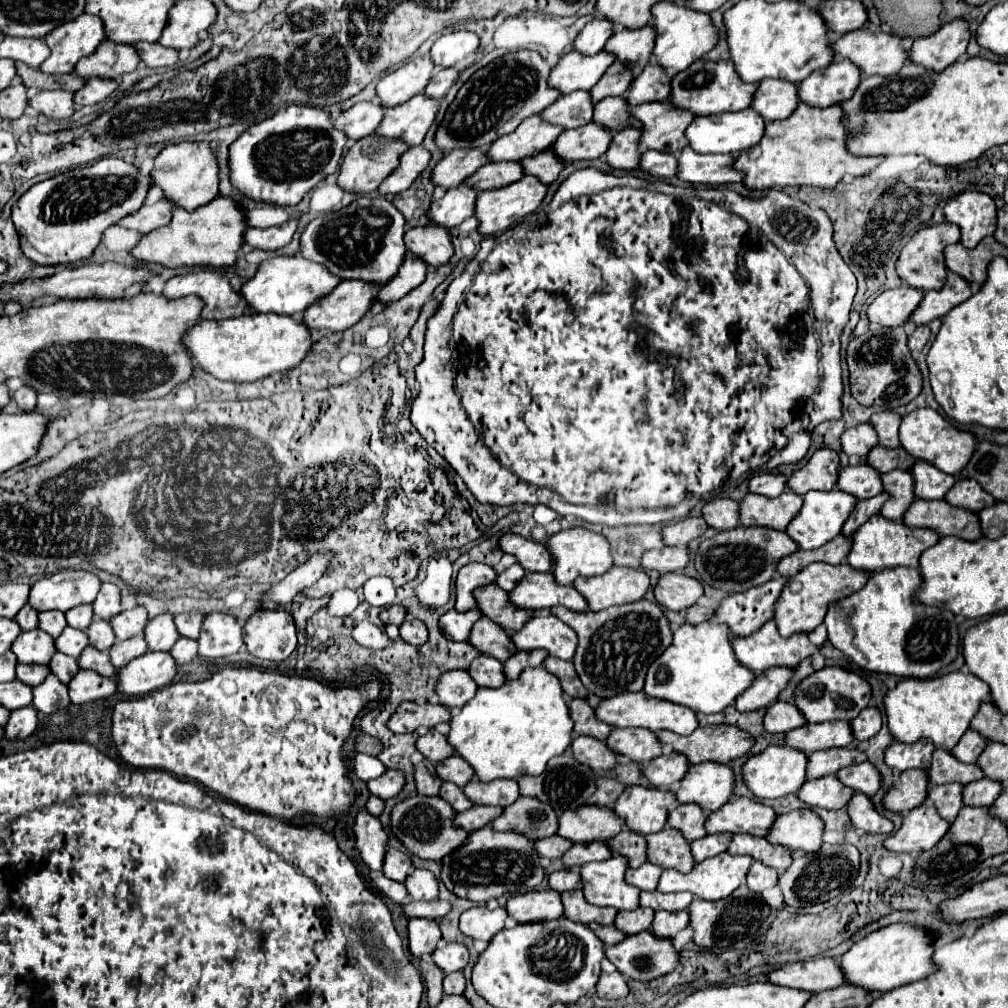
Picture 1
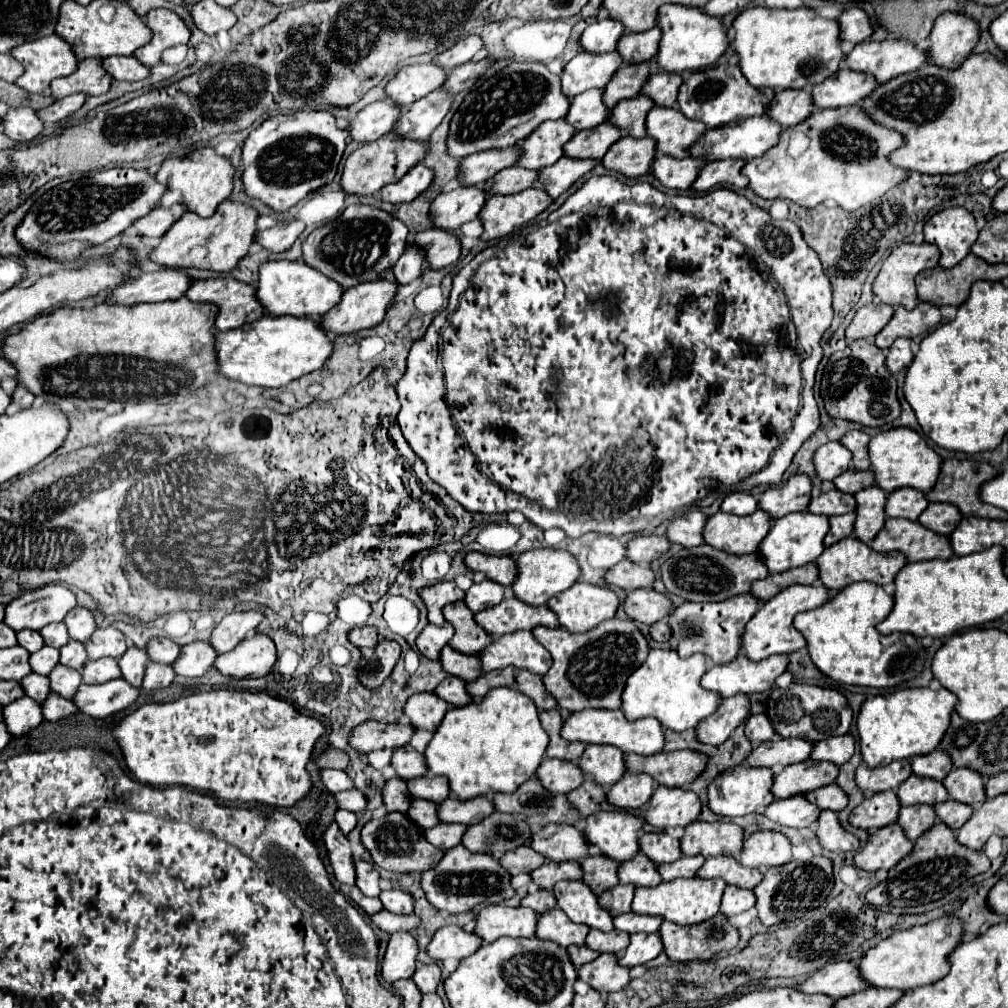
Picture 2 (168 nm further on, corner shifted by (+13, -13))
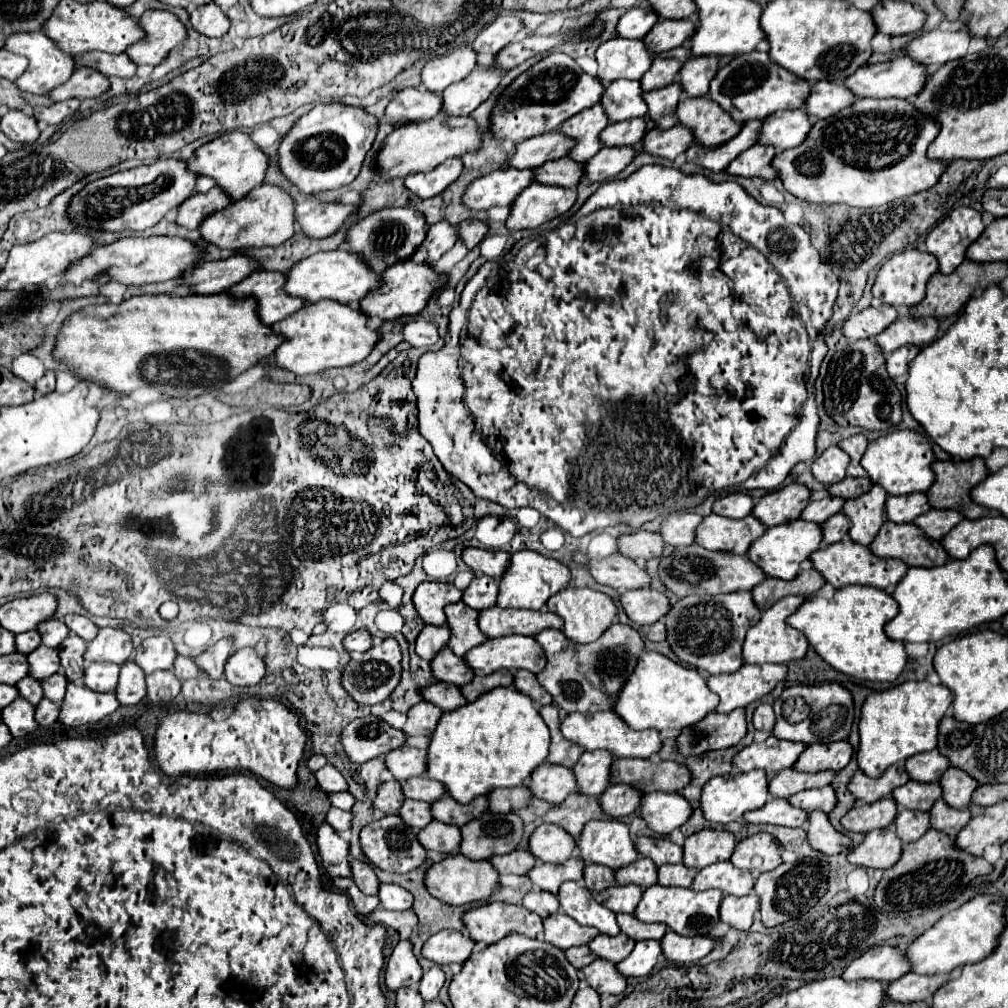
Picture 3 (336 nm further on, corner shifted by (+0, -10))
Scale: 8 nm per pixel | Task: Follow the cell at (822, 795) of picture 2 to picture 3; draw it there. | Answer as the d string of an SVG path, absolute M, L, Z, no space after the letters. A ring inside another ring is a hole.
M831 785L827 787L821 787L821 789L807 789L807 791L799 791L795 795L789 797L789 803L793 807L799 807L807 813L819 809L823 813L831 813L835 803L837 803L837 797L835 797L835 791Z

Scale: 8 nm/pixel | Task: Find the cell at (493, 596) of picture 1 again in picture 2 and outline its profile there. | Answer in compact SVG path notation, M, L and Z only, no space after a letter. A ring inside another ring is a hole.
M452 602L444 606L444 616L456 628L456 634L450 642L452 648L460 652L480 652L492 642L492 636L478 626L474 612L464 602Z

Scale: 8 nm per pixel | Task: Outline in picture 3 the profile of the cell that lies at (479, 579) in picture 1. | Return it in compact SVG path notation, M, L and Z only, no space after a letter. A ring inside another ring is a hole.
M421 583L413 593L413 605L425 625L445 625L443 607L461 601L461 595L453 583Z

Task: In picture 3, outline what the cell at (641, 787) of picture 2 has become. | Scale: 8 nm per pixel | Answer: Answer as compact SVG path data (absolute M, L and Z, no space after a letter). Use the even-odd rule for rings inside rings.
M607 787L599 795L599 805L609 817L619 819L635 813L635 807L639 807L639 799L641 795L635 795L631 787Z

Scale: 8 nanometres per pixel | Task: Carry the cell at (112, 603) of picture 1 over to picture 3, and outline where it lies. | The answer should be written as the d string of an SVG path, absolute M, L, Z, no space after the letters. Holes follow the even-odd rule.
M67 615L65 619L63 619L63 623L69 627L69 631L73 631L75 635L79 635L83 641L91 641L91 639L95 639L95 635L97 635L97 627L95 627L95 623L91 621L91 619L87 619L87 617L83 617L83 615Z

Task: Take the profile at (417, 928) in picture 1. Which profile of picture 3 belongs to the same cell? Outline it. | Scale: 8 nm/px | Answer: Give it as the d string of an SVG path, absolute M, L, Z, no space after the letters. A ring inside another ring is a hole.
M407 939L399 941L393 949L387 969L385 969L385 985L389 991L397 991L401 987L417 987L423 971L417 963L417 957L411 953L411 943Z

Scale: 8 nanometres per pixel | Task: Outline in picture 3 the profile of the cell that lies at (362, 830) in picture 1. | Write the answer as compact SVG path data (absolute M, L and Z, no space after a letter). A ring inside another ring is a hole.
M323 823L317 829L317 839L315 845L319 849L319 859L321 859L321 869L327 877L351 877L349 869L349 843L343 841L327 823Z

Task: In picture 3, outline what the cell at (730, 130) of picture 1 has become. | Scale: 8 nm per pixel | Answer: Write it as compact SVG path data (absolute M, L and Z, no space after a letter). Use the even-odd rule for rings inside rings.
M795 109L795 111L777 111L775 115L769 115L763 121L763 129L759 135L759 143L779 143L773 145L779 151L797 147L803 143L811 131L811 121L809 113L805 109Z

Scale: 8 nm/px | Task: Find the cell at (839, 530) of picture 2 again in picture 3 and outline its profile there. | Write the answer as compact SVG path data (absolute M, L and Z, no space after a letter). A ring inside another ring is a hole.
M837 513L833 515L831 519L827 519L823 525L821 525L821 533L823 533L823 543L835 543L835 541L841 541L845 535L847 535L847 527L851 527L847 523L847 517L843 513Z

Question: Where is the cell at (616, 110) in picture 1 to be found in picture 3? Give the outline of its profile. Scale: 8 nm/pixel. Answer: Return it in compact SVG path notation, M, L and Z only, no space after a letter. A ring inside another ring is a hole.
M677 81L671 83L669 87L653 89L653 91L645 93L645 103L649 107L649 117L655 121L657 127L669 129L669 127L675 127L679 123L679 119L675 115L675 109L677 109L677 103L679 103L681 95L683 95L683 89Z

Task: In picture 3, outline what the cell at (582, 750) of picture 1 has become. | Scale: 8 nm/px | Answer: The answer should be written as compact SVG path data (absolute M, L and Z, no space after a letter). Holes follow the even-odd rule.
M541 763L531 773L529 791L537 799L559 805L569 793L575 791L575 775L571 775L571 769L567 767L551 767L549 763Z

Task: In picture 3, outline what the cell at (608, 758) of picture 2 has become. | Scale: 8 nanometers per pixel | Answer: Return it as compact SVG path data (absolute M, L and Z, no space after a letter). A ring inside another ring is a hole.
M587 751L579 757L573 767L577 779L577 793L587 797L599 797L607 787L607 767L611 767L613 759L607 751Z

